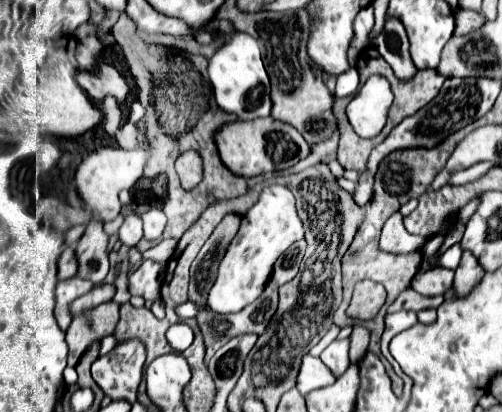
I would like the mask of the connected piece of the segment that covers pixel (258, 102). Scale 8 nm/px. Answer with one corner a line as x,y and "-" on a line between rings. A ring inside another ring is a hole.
236,32
228,42
224,42
224,46
220,46
212,60
208,62
208,76
214,88
216,104
224,112
236,114
240,120
256,120
270,116
272,112
270,78
264,68
258,42
252,36

